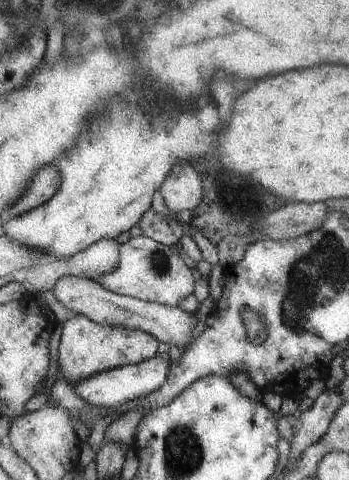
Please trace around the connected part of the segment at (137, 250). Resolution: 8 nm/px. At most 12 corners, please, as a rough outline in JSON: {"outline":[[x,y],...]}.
{"outline":[[140,235],[120,244],[104,290],[171,307],[194,275],[172,246]]}

